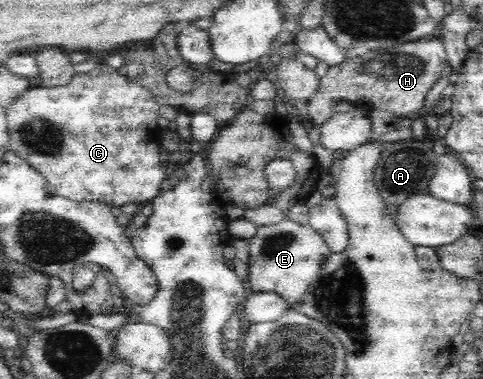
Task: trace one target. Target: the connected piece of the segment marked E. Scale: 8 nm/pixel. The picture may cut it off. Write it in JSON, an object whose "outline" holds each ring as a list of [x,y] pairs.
{"outline":[[[285,218],[276,226],[258,227],[258,231],[247,245],[247,280],[253,292],[278,293],[291,306],[305,293],[310,281],[318,276],[323,262],[331,256],[320,234],[312,230],[309,224],[304,226],[290,218]]]}

